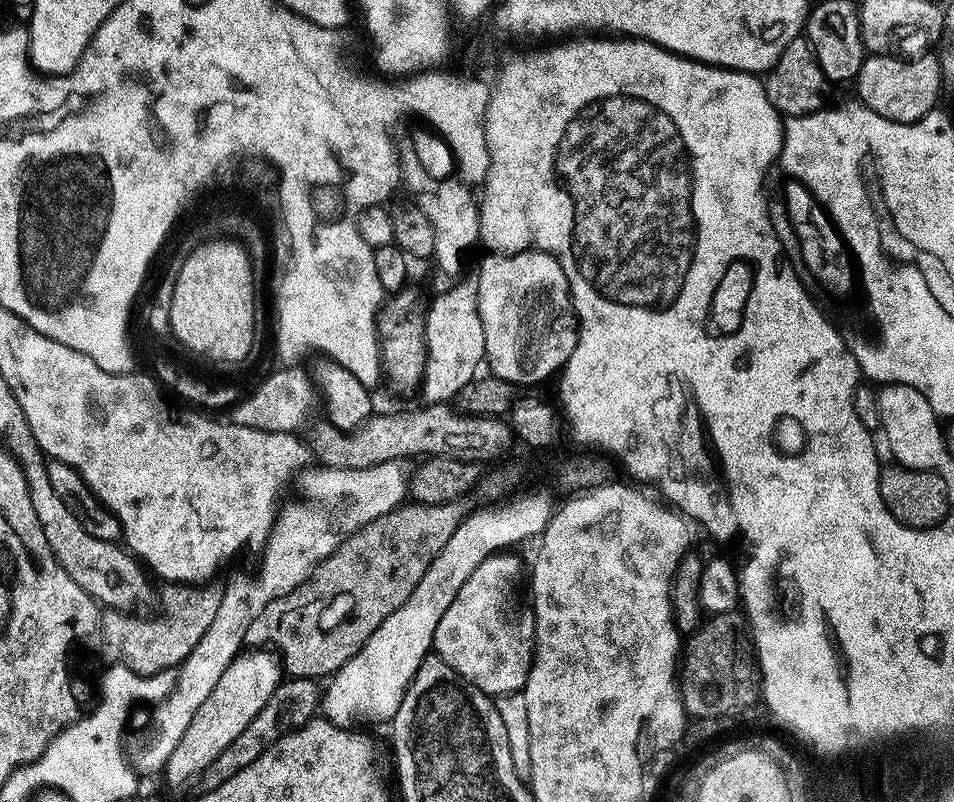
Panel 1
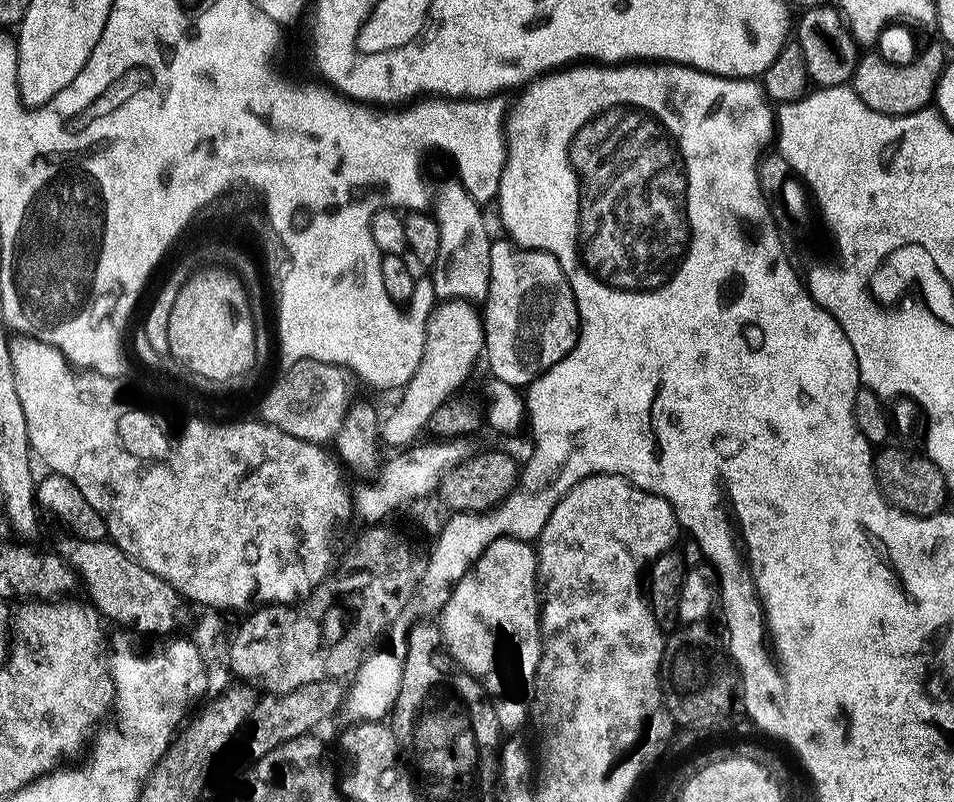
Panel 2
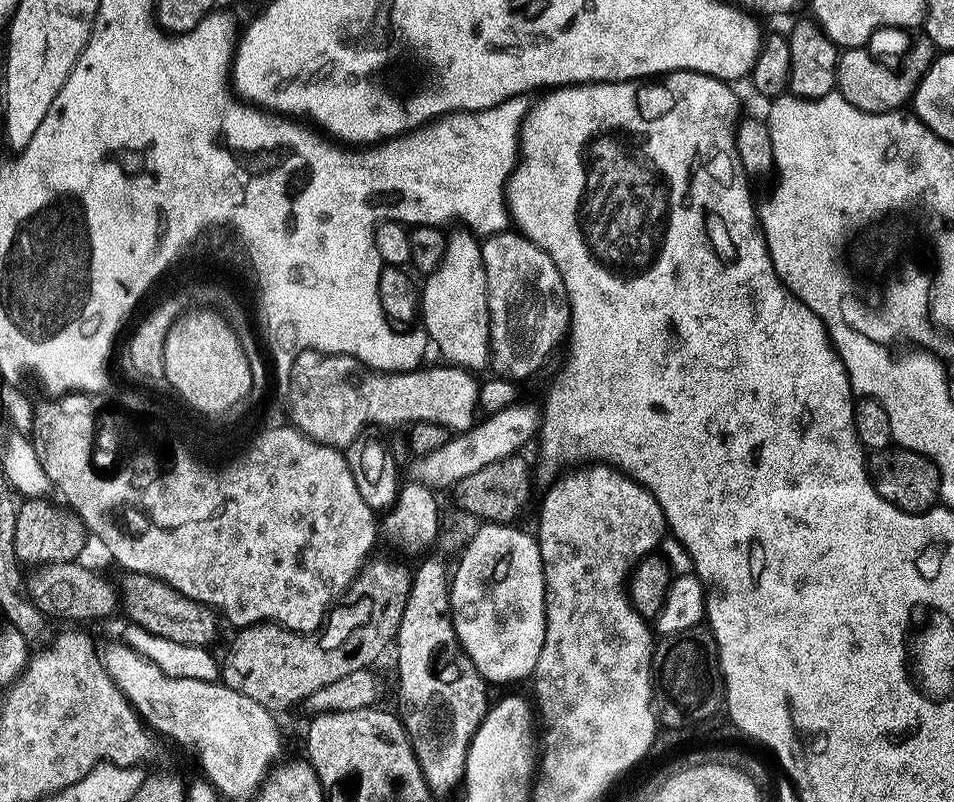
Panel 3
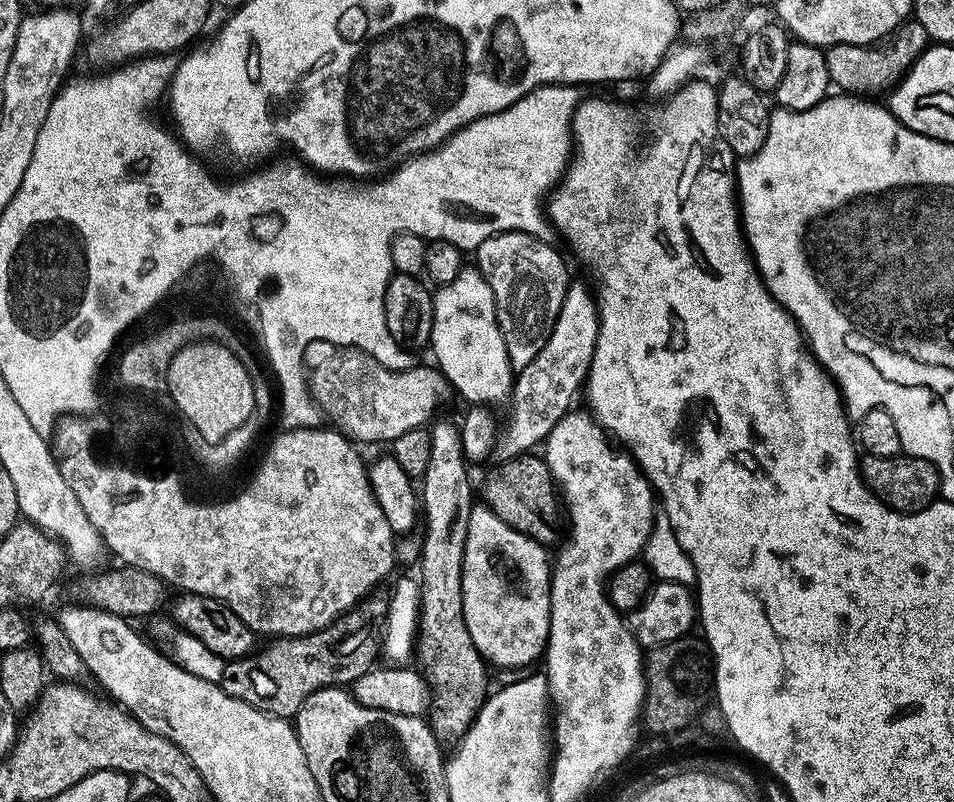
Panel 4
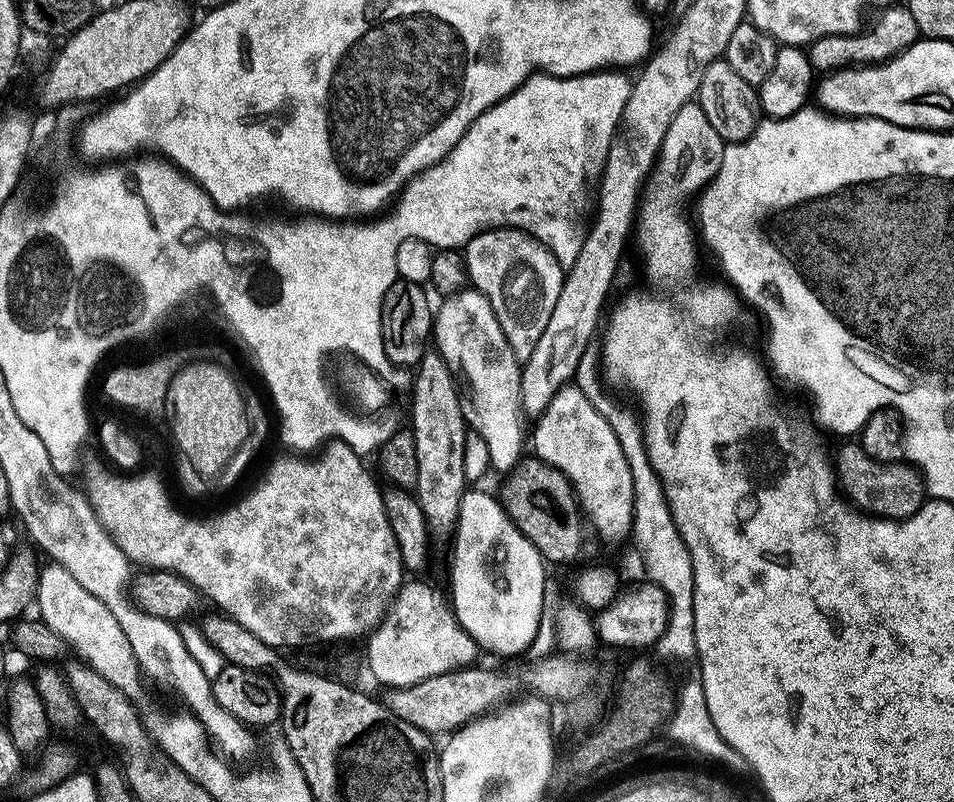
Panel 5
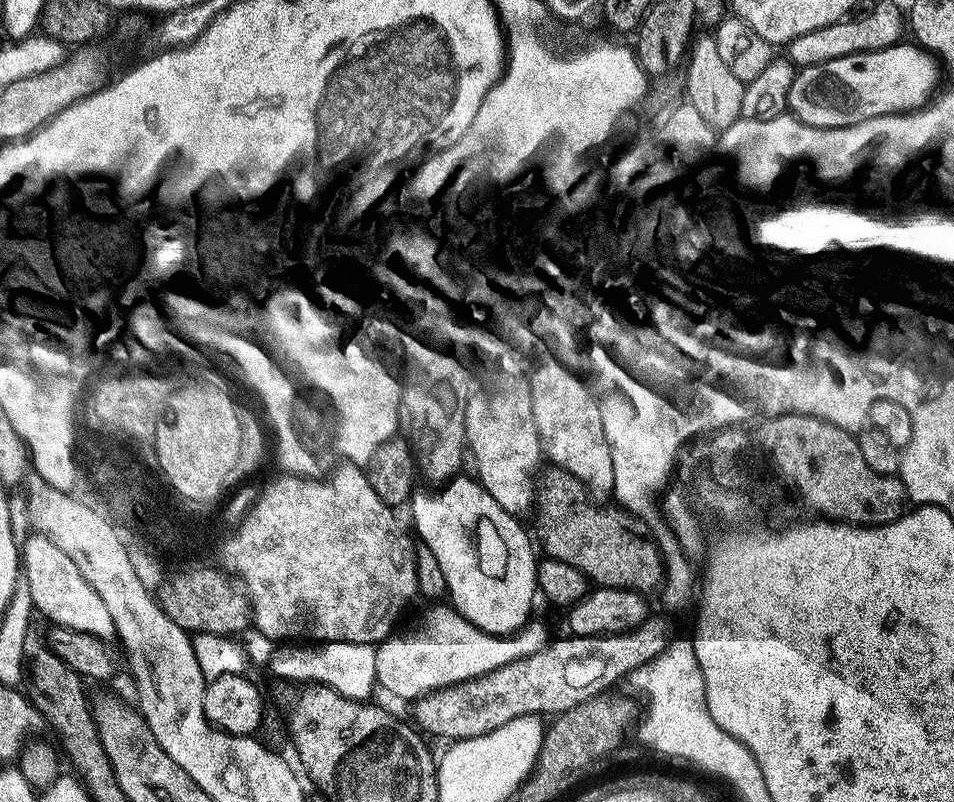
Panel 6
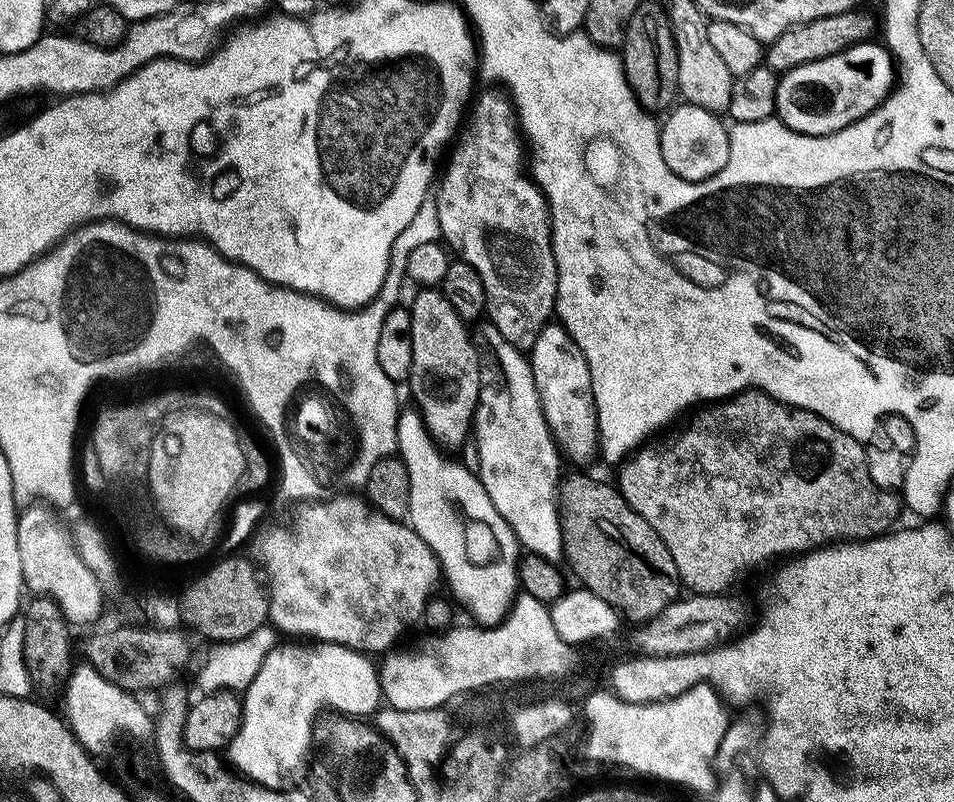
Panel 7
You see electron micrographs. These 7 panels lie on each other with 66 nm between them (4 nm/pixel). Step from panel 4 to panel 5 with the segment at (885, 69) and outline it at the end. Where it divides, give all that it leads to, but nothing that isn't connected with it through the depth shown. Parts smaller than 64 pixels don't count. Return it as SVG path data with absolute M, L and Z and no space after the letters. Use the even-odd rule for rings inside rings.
M893 6L879 13L880 21L867 30L861 30L855 36L835 36L822 38L817 44L811 45L810 55L812 66L820 74L840 72L843 68L887 64L895 60L910 46L914 46L922 38L918 22L914 22L914 14L907 6Z

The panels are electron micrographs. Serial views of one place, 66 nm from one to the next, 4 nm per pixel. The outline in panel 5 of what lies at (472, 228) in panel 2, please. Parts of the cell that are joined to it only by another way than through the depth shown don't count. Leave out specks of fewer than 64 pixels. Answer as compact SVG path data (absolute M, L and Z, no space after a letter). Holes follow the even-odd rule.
M465 290L456 296L447 297L444 304L435 313L434 346L435 351L448 364L451 373L455 374L461 381L468 383L466 396L472 399L472 408L476 411L478 431L485 437L489 444L492 468L501 474L513 472L519 466L520 461L525 459L524 444L526 448L526 436L524 440L524 395L522 394L522 378L524 369L522 362L510 350L510 342L506 342L506 334L502 330L502 322L498 322L498 314L494 314L494 306L481 292Z

